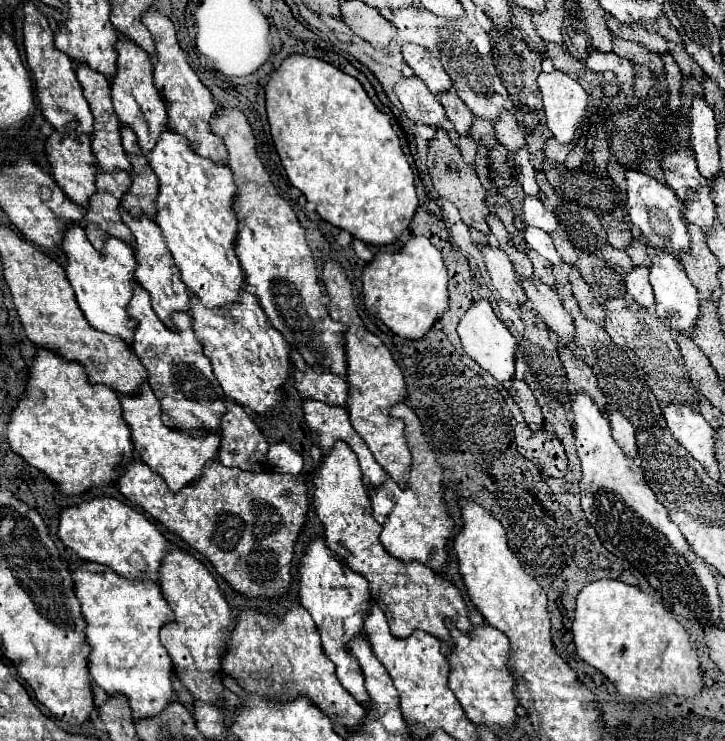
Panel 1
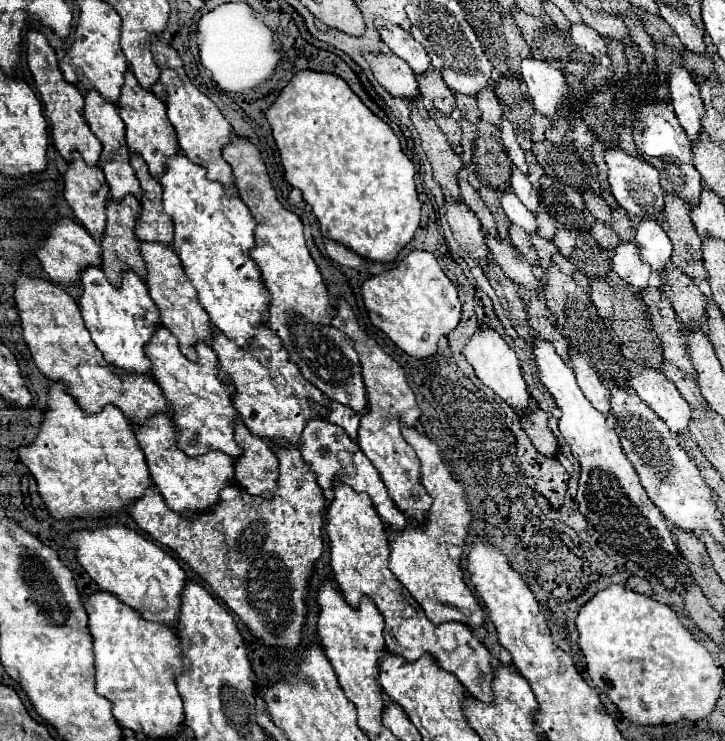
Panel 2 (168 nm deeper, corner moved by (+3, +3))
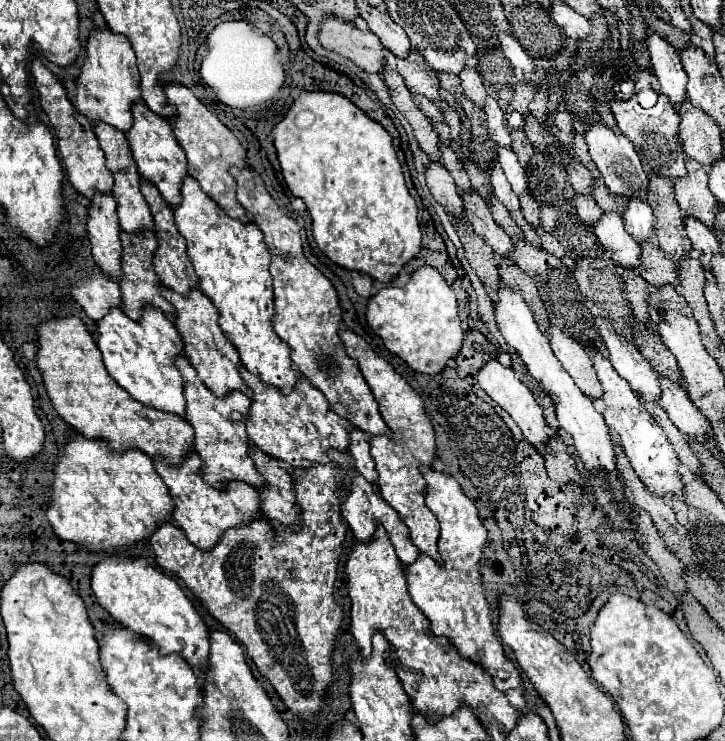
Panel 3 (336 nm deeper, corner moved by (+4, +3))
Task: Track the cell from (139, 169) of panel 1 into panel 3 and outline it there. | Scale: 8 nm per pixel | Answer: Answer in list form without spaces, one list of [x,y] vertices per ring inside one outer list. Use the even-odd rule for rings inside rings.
[[[142,179],[140,181],[140,191],[144,195],[144,199],[148,201],[150,205],[150,211],[152,211],[152,217],[154,217],[154,233],[158,237],[158,249],[154,253],[154,271],[158,275],[158,279],[168,285],[170,289],[186,295],[192,287],[198,287],[198,281],[196,281],[196,273],[192,269],[192,263],[188,261],[188,255],[186,255],[186,241],[184,237],[178,233],[176,225],[174,225],[174,217],[172,217],[172,207],[164,201],[164,197],[160,195],[160,191],[156,189],[156,185],[152,185],[148,179]]]

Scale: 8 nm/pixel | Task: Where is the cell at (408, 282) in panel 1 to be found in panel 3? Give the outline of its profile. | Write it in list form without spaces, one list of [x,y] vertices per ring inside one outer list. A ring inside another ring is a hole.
[[[430,265],[418,267],[404,287],[382,287],[366,307],[368,325],[378,333],[388,351],[402,357],[414,371],[436,375],[448,359],[456,357],[462,345],[462,327],[456,295],[444,277]]]

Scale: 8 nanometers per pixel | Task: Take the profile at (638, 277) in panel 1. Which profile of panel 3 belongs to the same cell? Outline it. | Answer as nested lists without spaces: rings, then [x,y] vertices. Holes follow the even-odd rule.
[[[616,213],[602,215],[602,219],[594,227],[600,243],[606,251],[610,251],[610,259],[626,269],[640,267],[640,245],[626,233],[622,217]]]

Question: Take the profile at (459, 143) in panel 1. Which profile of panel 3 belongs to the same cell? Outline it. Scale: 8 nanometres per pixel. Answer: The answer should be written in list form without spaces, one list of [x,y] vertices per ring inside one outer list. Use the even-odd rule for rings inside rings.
[[[414,95],[414,103],[418,105],[418,109],[420,109],[430,121],[434,121],[434,123],[442,123],[442,121],[444,121],[442,111],[436,107],[434,101],[430,101],[430,99],[426,99],[426,97],[420,97],[420,95]]]

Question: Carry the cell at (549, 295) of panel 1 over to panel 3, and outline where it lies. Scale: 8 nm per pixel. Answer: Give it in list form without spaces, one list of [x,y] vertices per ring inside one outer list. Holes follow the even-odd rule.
[[[462,193],[462,199],[466,217],[472,223],[476,235],[480,235],[498,257],[508,257],[512,253],[512,239],[496,225],[488,203],[480,199],[478,193]]]

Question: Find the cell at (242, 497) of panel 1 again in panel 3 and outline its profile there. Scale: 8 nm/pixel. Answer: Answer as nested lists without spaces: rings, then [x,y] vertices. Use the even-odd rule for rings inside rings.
[[[314,463],[310,467],[292,469],[296,505],[300,507],[300,519],[296,525],[280,525],[280,521],[260,515],[248,525],[226,529],[210,551],[202,551],[190,543],[184,531],[174,523],[160,523],[150,537],[158,565],[176,573],[204,603],[208,613],[236,635],[258,671],[278,691],[286,707],[304,721],[314,719],[314,713],[322,705],[324,691],[332,681],[330,653],[336,643],[336,633],[342,625],[342,607],[336,605],[332,589],[348,527],[340,521],[340,497],[336,497],[334,473],[336,469],[332,469],[332,463]]]

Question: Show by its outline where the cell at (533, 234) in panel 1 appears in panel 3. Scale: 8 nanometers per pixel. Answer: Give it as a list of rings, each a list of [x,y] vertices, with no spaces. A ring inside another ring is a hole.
[[[492,167],[490,175],[492,175],[490,181],[492,181],[492,189],[494,189],[496,199],[498,199],[508,211],[520,211],[518,195],[512,191],[512,187],[510,187],[510,183],[506,181],[502,169],[500,169],[500,167]]]

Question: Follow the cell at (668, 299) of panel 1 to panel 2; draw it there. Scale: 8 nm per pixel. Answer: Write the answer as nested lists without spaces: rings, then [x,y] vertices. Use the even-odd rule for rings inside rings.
[[[641,219],[635,233],[635,245],[645,263],[651,265],[655,275],[661,275],[671,259],[671,241],[661,227],[659,219]]]

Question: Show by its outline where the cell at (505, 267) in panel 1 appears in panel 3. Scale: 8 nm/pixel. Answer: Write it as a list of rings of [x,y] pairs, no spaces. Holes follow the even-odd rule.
[[[430,163],[428,165],[426,183],[428,183],[428,189],[434,195],[434,199],[446,209],[448,215],[452,215],[454,219],[464,215],[462,195],[460,195],[456,183],[452,181],[450,173],[444,169],[442,163]]]

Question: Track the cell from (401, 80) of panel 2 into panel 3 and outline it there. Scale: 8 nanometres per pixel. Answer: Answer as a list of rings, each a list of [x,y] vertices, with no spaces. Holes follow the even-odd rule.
[[[326,19],[320,27],[320,43],[326,49],[352,59],[366,73],[384,73],[388,49],[384,49],[370,31],[360,31],[342,19]]]

